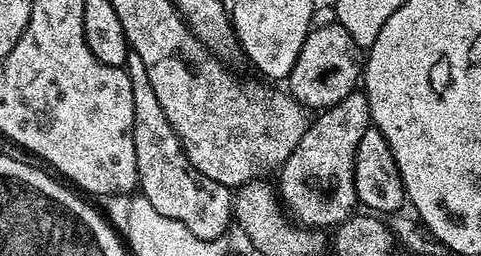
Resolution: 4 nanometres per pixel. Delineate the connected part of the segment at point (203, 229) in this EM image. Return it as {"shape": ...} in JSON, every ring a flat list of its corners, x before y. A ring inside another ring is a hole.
{"shape":[[133,51,126,56,125,71,132,79,132,111,134,112,134,142,136,143,136,167,138,168,138,184,141,196,148,199,148,203,152,203,152,207,156,207,156,211,160,211,160,215,168,215,168,219,176,219,176,223,184,223,184,227,188,227,188,231,192,231,192,235,196,235,200,239,216,239,217,237,226,237,228,231,226,228,232,225,232,193,231,190,225,189,220,183,216,183,212,179,208,179,208,175,200,175,200,171,196,171,188,163,186,152,182,150,180,139,176,135,176,131,172,131,172,127,168,123,168,118,164,116,164,110,160,107,159,101,156,99,155,93,152,92,152,83,148,83,148,70,144,67,144,63,140,59,140,55,136,55]]}

